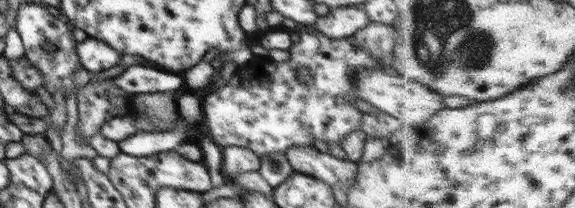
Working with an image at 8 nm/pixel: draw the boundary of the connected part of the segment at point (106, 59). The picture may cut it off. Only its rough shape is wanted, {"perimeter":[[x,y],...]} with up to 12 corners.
{"perimeter":[[89,36],[77,43],[81,66],[92,75],[122,58],[105,41]]}

